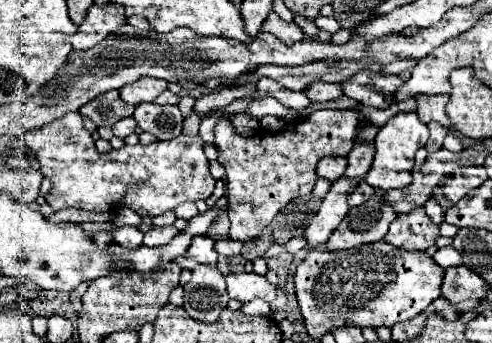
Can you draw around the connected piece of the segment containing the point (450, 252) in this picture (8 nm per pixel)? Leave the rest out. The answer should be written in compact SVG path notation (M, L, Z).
M444 246L434 254L434 260L438 266L442 268L450 268L450 266L460 266L462 264L462 256L460 252L456 252L452 246Z

